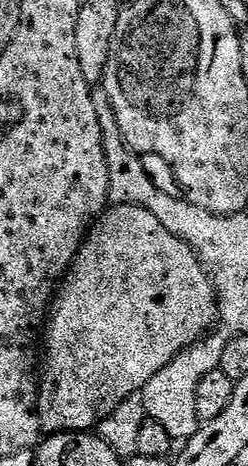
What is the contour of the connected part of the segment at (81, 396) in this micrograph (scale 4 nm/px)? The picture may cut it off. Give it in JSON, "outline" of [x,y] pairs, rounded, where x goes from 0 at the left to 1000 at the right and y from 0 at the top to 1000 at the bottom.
{"outline":[[[448,440],[415,451],[383,470],[379,483],[351,494],[351,506],[335,511],[335,526],[310,539],[310,547],[286,558],[286,573],[270,579],[270,592],[254,597],[210,648],[198,665],[198,678],[181,691],[181,755],[165,766],[165,815],[157,818],[157,918],[177,931],[214,929],[347,929],[379,923],[411,908],[431,893],[452,891],[524,850],[540,843],[573,845],[577,833],[601,822],[601,813],[617,813],[617,805],[633,805],[633,796],[649,796],[649,788],[681,788],[681,779],[698,779],[714,770],[714,762],[730,762],[730,753],[766,749],[794,734],[815,732],[823,721],[871,704],[875,682],[883,678],[883,644],[867,637],[867,609],[851,605],[851,590],[835,582],[831,569],[802,560],[798,547],[754,528],[730,513],[714,513],[714,504],[698,504],[698,496],[677,496],[621,461],[585,453],[585,444],[552,444],[548,440]]]}

